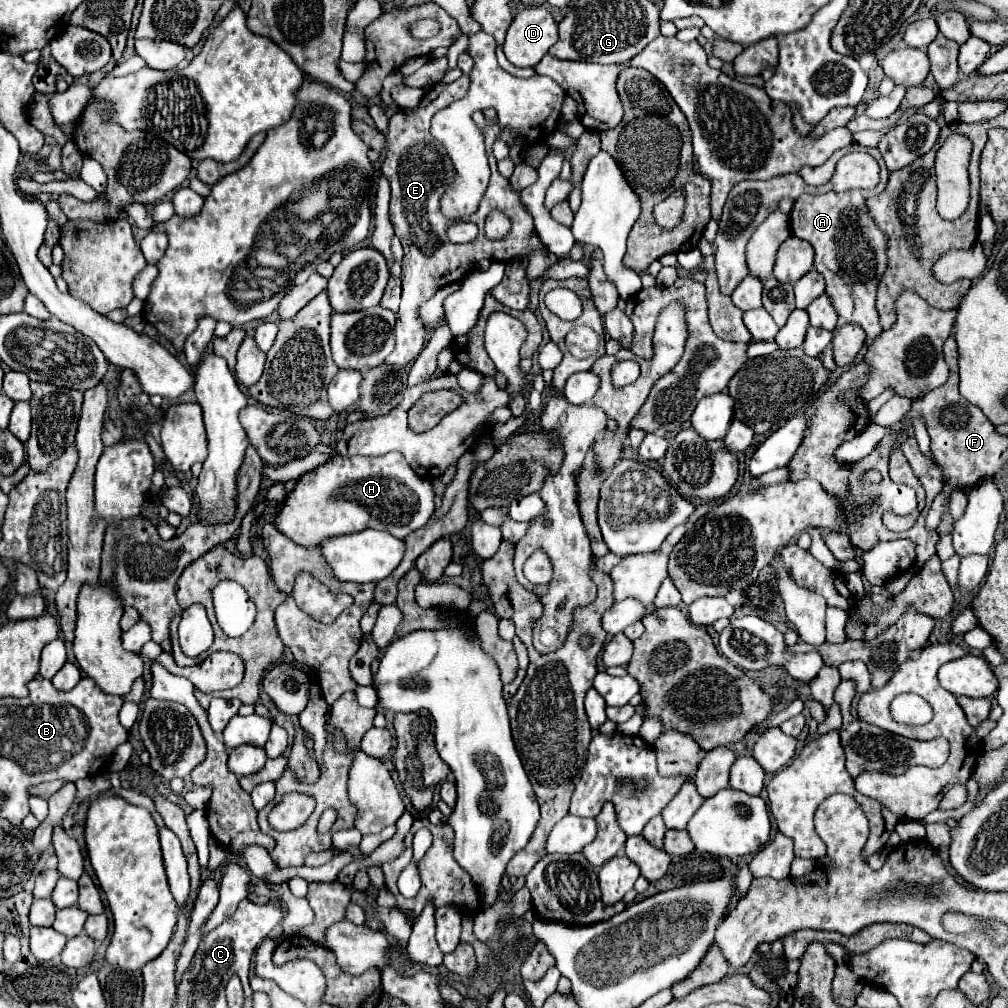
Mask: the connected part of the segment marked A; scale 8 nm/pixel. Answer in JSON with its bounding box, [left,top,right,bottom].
[790,143,890,345]

